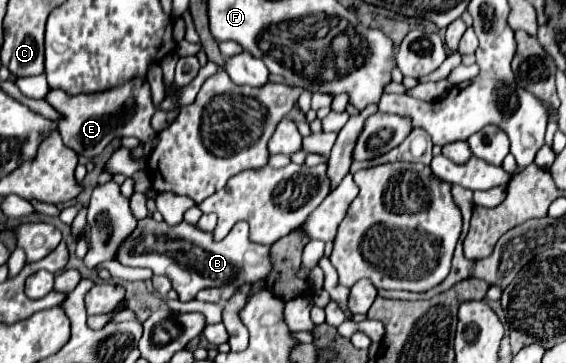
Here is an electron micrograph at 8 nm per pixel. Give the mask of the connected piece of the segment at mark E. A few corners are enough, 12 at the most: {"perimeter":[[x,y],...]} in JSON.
{"perimeter":[[151,86],[115,88],[47,102],[65,146],[95,158],[113,138],[155,138]]}

